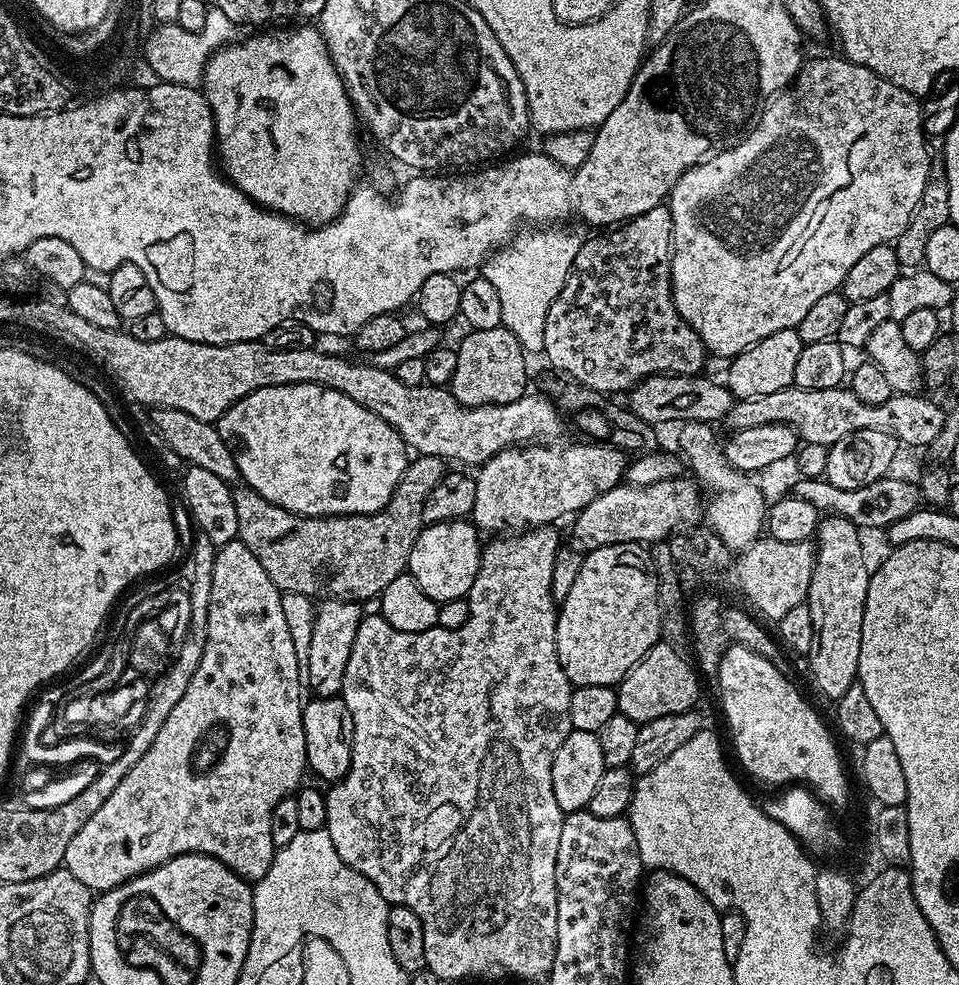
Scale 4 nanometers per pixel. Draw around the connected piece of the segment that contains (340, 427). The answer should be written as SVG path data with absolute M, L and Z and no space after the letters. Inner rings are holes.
M321 384L254 390L215 423L236 456L239 479L274 506L299 516L371 516L383 512L410 463L404 439L378 414Z

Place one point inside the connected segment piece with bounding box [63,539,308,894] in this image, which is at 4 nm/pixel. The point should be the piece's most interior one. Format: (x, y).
(234, 748)

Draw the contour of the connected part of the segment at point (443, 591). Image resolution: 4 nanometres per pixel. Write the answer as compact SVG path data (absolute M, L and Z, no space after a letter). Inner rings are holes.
M467 519L445 520L442 524L430 524L420 529L420 536L416 545L410 550L406 572L416 580L426 596L437 604L467 597L472 591L472 583L480 573L482 567L482 543L476 536L472 536L474 528Z

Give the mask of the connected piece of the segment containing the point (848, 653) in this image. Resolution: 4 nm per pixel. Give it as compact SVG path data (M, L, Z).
M828 514L820 521L814 537L814 559L812 562L812 577L808 587L808 599L810 614L814 618L814 630L816 642L812 659L812 680L820 687L824 696L829 696L832 702L842 698L846 690L850 690L852 684L857 683L858 654L862 646L862 614L866 606L866 590L868 589L868 577L870 564L864 561L864 544L860 541L861 529L856 527L844 516Z

